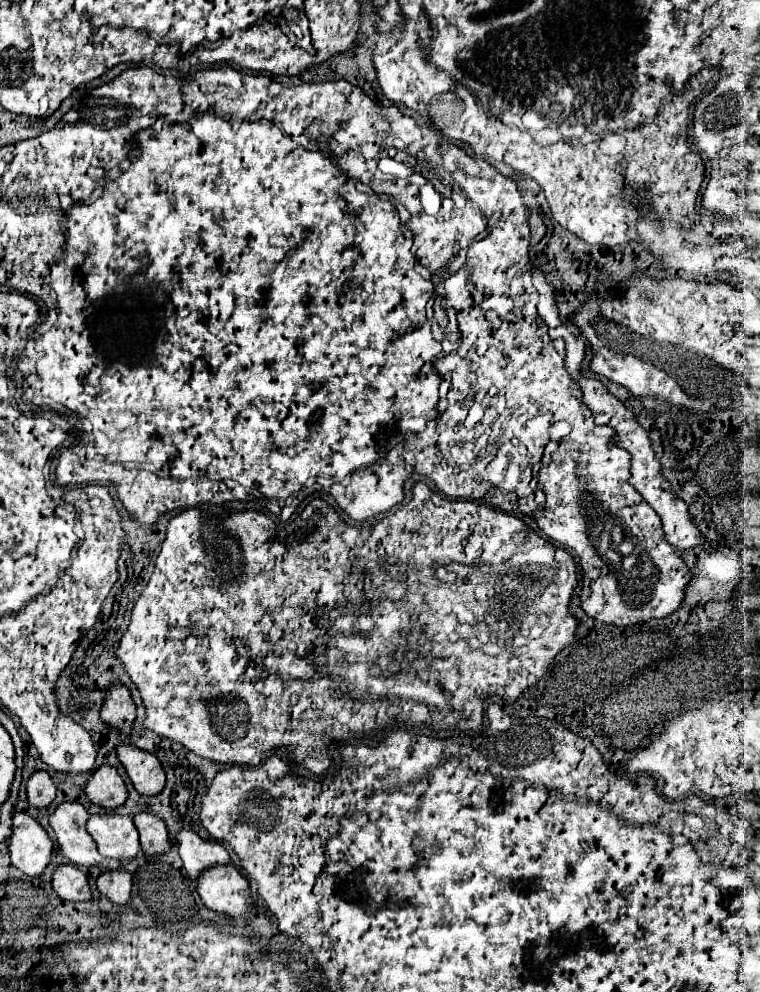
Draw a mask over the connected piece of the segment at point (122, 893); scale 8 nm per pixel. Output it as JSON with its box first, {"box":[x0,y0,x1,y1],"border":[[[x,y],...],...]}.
{"box":[96,869,132,905],"border":[[[116,869],[116,871],[102,871],[100,877],[96,879],[96,887],[98,891],[108,897],[112,903],[116,905],[124,905],[130,899],[130,891],[132,891],[132,875],[124,869]]]}

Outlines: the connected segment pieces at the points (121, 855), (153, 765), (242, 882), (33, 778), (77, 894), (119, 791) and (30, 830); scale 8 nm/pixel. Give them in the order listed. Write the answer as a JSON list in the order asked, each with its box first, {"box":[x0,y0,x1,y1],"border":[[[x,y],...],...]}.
[{"box":[86,813,140,861],"border":[[[116,813],[90,815],[86,829],[104,857],[128,861],[136,857],[140,851],[138,831],[130,815],[116,815]]]},{"box":[116,743,166,795],"border":[[[120,743],[116,747],[116,753],[138,793],[158,795],[164,789],[166,775],[156,755],[150,755],[148,751],[142,751],[130,743]]]},{"box":[194,865,252,925],"border":[[[234,865],[208,867],[194,883],[206,907],[232,917],[234,925],[244,925],[244,917],[252,911],[250,885]]]},{"box":[26,771,56,809],"border":[[[34,771],[26,783],[26,793],[28,793],[30,805],[34,805],[36,809],[48,807],[56,795],[56,785],[54,785],[50,773]]]},{"box":[52,865,92,901],"border":[[[56,865],[52,887],[66,901],[88,901],[92,897],[86,875],[74,865]]]},{"box":[84,765,128,809],"border":[[[112,765],[98,767],[90,775],[84,791],[86,791],[86,795],[88,795],[88,799],[92,803],[102,805],[106,809],[120,807],[126,801],[126,797],[128,797],[126,785],[124,785],[118,769],[112,767]]]},{"box":[8,811,54,877],"border":[[[14,811],[12,837],[8,839],[8,849],[12,865],[16,865],[30,877],[40,877],[44,867],[50,863],[54,843],[36,819],[26,813]]]}]

